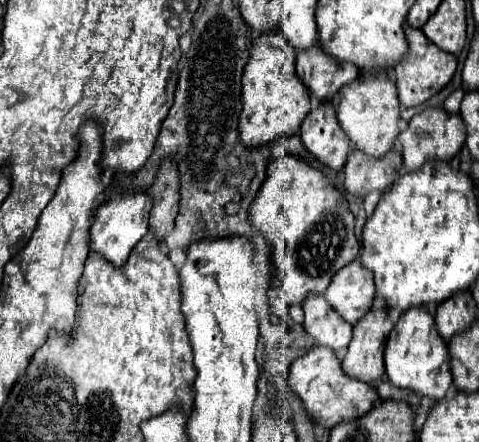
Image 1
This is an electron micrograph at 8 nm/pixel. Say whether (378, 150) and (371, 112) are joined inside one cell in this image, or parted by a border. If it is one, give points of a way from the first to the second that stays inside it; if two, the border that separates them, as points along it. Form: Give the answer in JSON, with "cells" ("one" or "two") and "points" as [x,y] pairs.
{"cells":"one","points":[[376,144]]}

